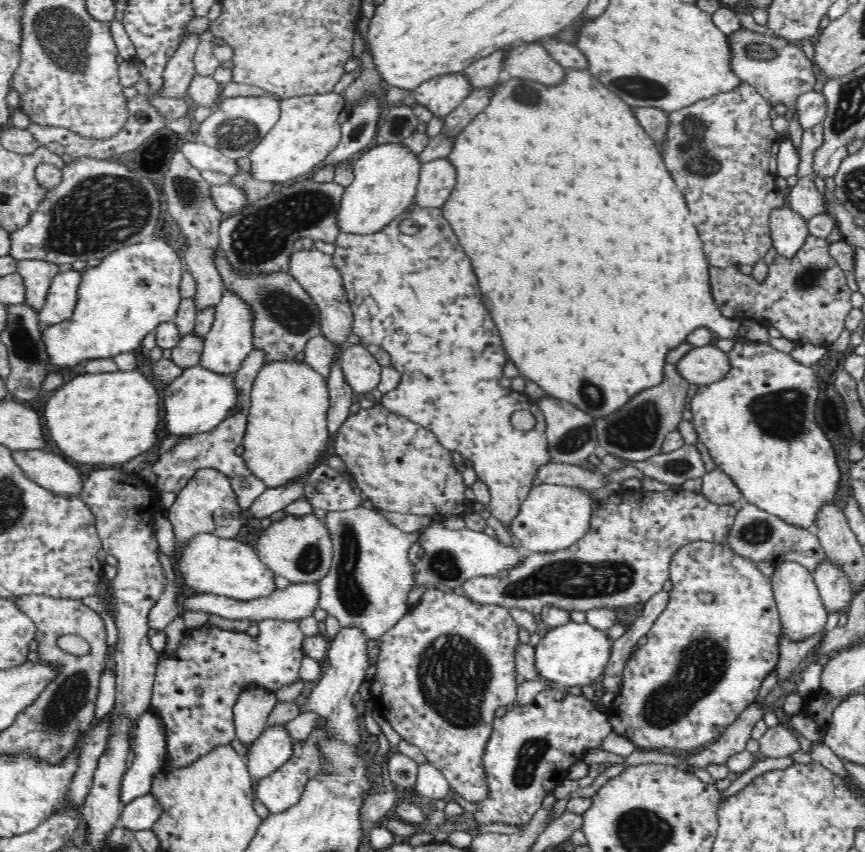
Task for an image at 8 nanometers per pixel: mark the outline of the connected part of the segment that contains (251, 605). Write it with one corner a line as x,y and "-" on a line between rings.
319,581
309,583
291,583
287,588
278,589
266,598
258,600
241,601
224,596
216,596
208,593
196,593
184,602
184,608
188,611
204,611
209,614
217,614
234,620
256,621
265,620
288,621
299,624
302,619
314,617
313,612
319,608
319,596
321,590

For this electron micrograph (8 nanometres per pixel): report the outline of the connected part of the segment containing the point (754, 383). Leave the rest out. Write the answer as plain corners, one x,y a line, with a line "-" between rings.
739,337
735,341
734,350
732,350
730,354
727,354
729,364
731,364
732,368
732,370
729,370
728,376
720,379
720,382
710,384
710,386
702,386
702,388
694,394
692,402
690,402
690,408
692,408
692,414
694,414
694,428
698,430
698,436
700,436
702,444
708,447
708,452
717,463
717,468
724,471
741,490
744,501
748,502
748,504
754,504
759,510
764,510
773,516
779,516
779,518
784,519
788,525
794,525
798,527
798,529
808,529
808,531
815,532
815,526
818,523
820,514
822,514
822,510
824,510
826,506
838,508
838,502
840,502
838,499
838,490
840,490
841,481
840,467
838,467
833,444
818,425
816,419
821,394
821,384
817,378
816,367
804,366
794,360
792,355
778,351
772,347
772,345
754,344
754,342
744,337

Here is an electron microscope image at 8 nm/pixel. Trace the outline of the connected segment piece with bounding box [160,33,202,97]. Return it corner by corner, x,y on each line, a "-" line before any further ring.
200,33
186,35
180,43
178,50
164,69
165,85
163,88
164,97
182,97
187,92
192,77
196,74
194,66
194,55
202,40

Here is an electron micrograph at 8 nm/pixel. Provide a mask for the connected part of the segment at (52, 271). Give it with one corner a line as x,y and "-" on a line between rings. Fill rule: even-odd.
19,260
17,273
22,276
25,286
25,302
36,314
43,309
47,290
53,278
59,273
58,265
45,260

